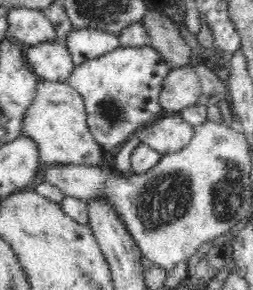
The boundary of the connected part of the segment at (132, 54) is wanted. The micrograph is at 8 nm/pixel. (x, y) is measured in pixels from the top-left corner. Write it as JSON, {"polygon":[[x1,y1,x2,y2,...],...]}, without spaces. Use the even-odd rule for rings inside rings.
{"polygon":[[120,45,97,59,76,66,67,83,83,98,87,127,93,138,97,144,110,149,124,144,129,137,163,114,159,95,161,85,171,71,165,58,153,46]]}

